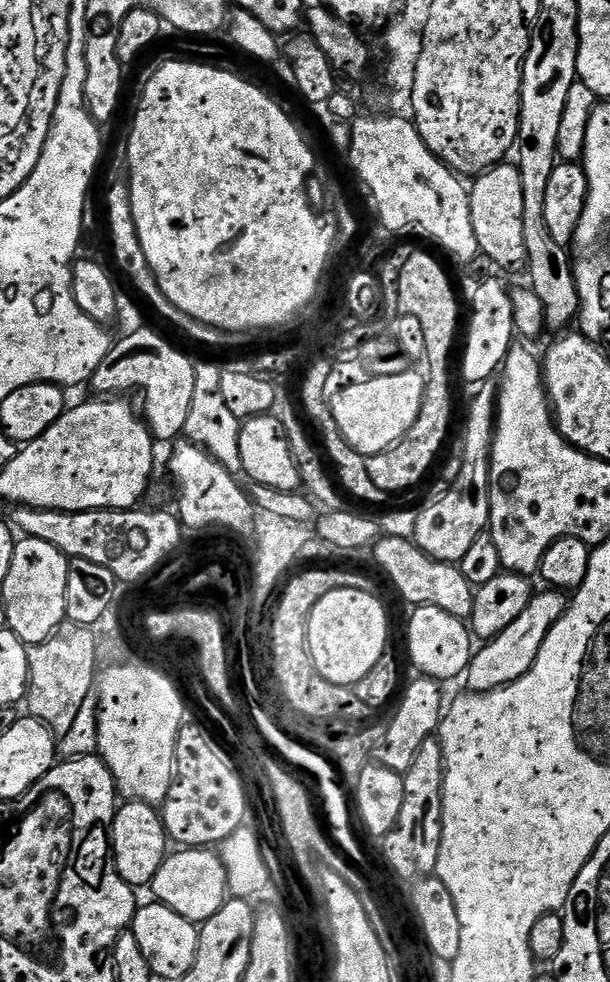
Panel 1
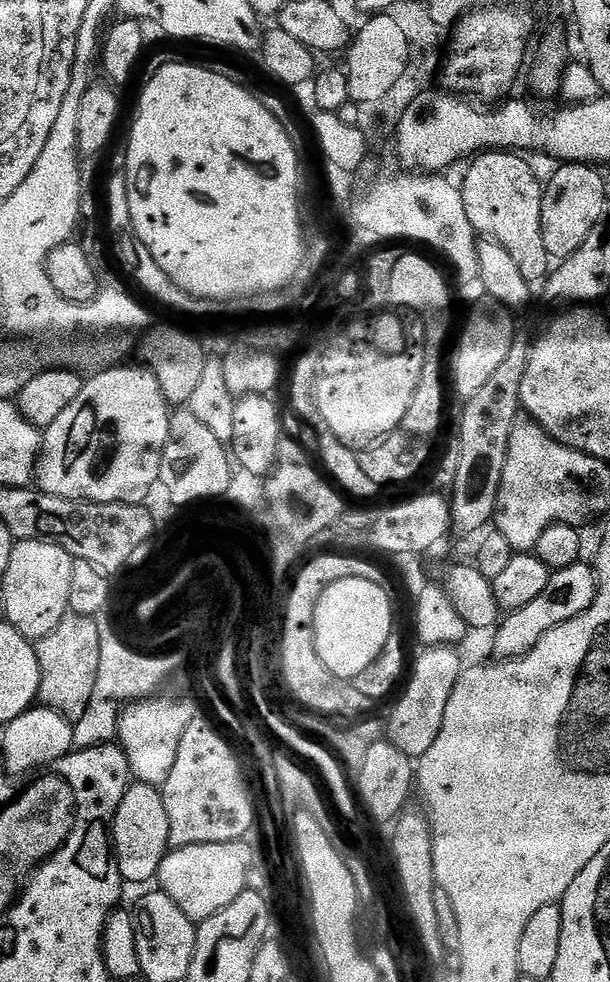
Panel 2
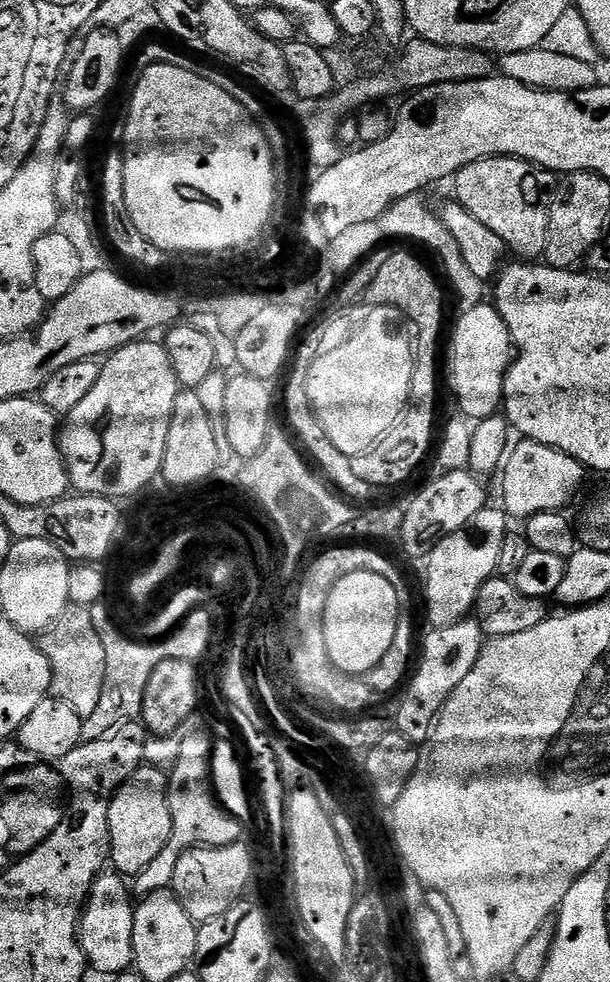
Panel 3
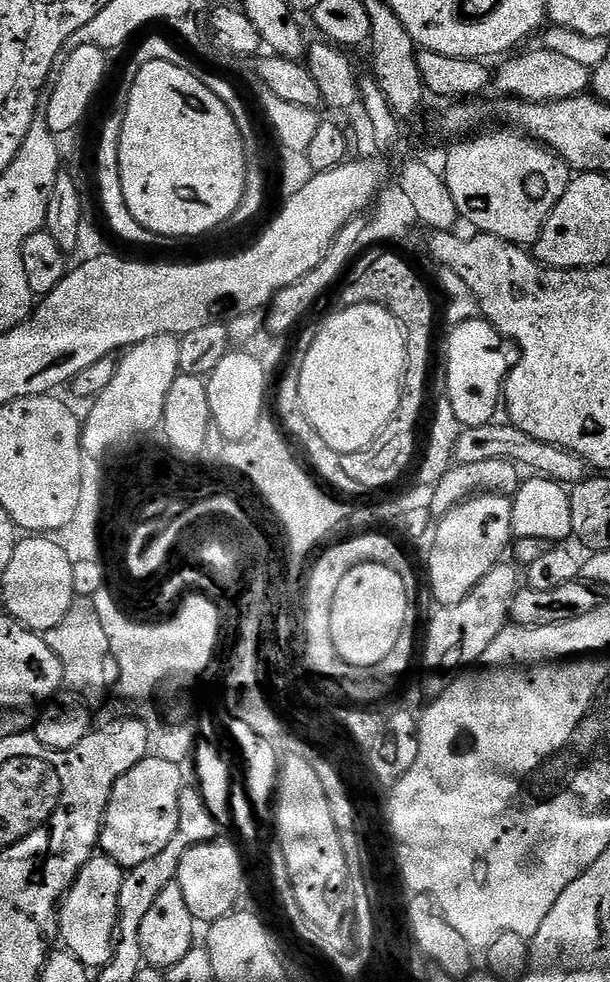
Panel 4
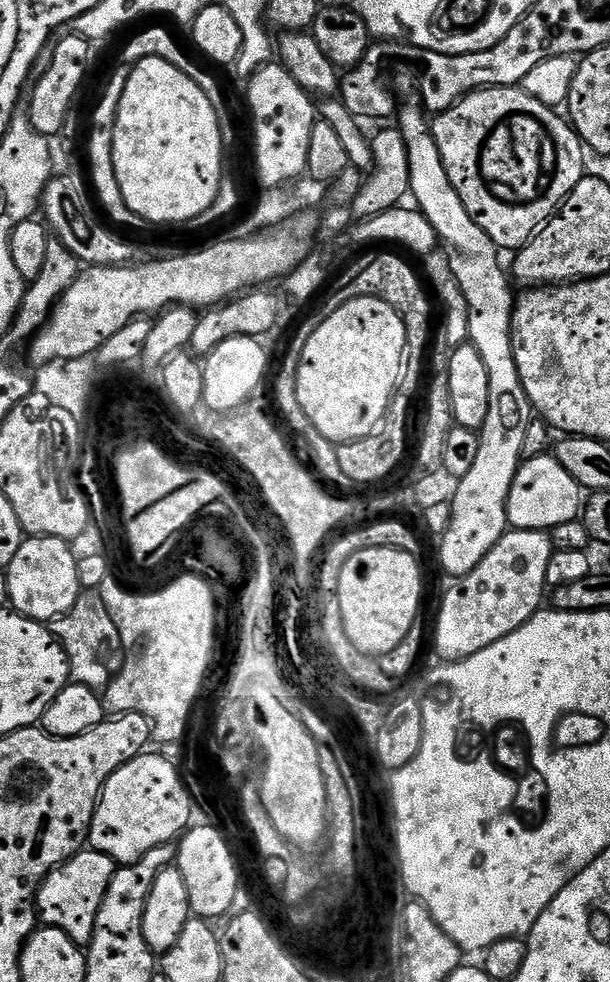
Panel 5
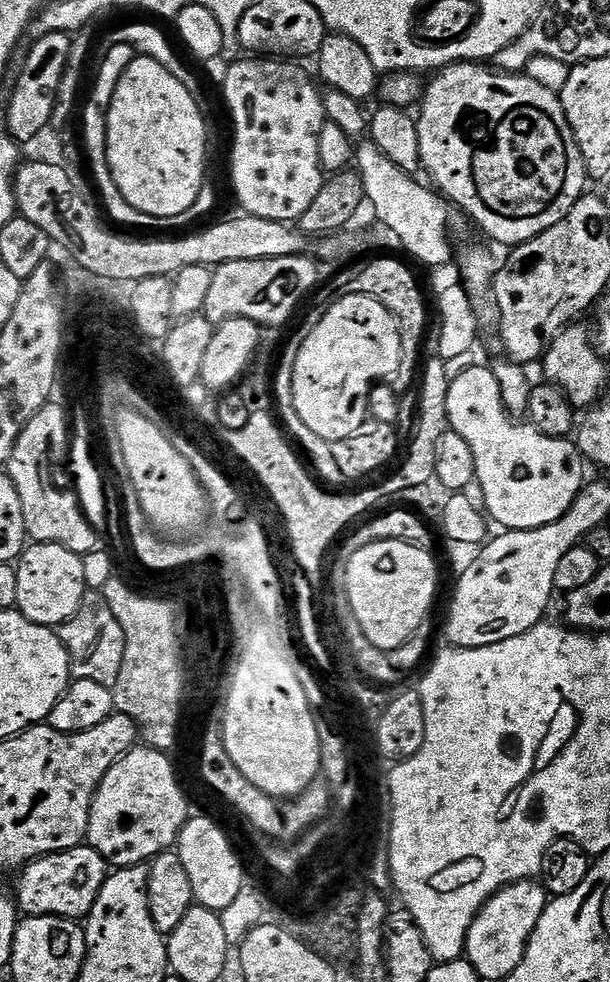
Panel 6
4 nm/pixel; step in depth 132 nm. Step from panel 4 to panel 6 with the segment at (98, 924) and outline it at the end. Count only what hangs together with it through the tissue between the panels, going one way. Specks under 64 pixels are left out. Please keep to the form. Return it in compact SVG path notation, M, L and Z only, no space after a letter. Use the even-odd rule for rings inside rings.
M91 846L71 848L33 860L19 873L14 900L19 911L29 916L64 916L68 920L83 921L91 912L102 886L110 875L110 865Z

